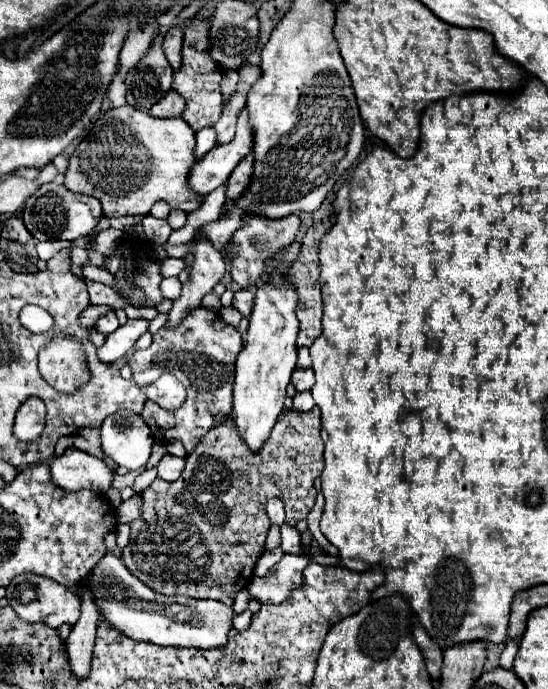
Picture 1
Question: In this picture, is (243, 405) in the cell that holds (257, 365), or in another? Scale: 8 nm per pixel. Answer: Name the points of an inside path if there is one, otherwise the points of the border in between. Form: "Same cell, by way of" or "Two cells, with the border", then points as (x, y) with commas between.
Same cell, by way of (252, 387)

